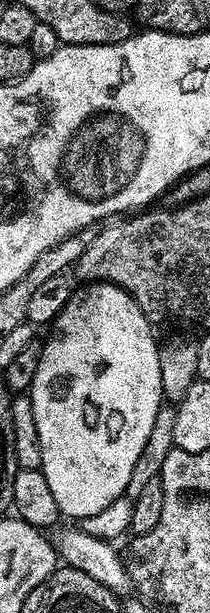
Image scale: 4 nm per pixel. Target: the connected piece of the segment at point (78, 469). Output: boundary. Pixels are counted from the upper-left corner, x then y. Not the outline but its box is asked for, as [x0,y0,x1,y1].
[29,281,165,521]

